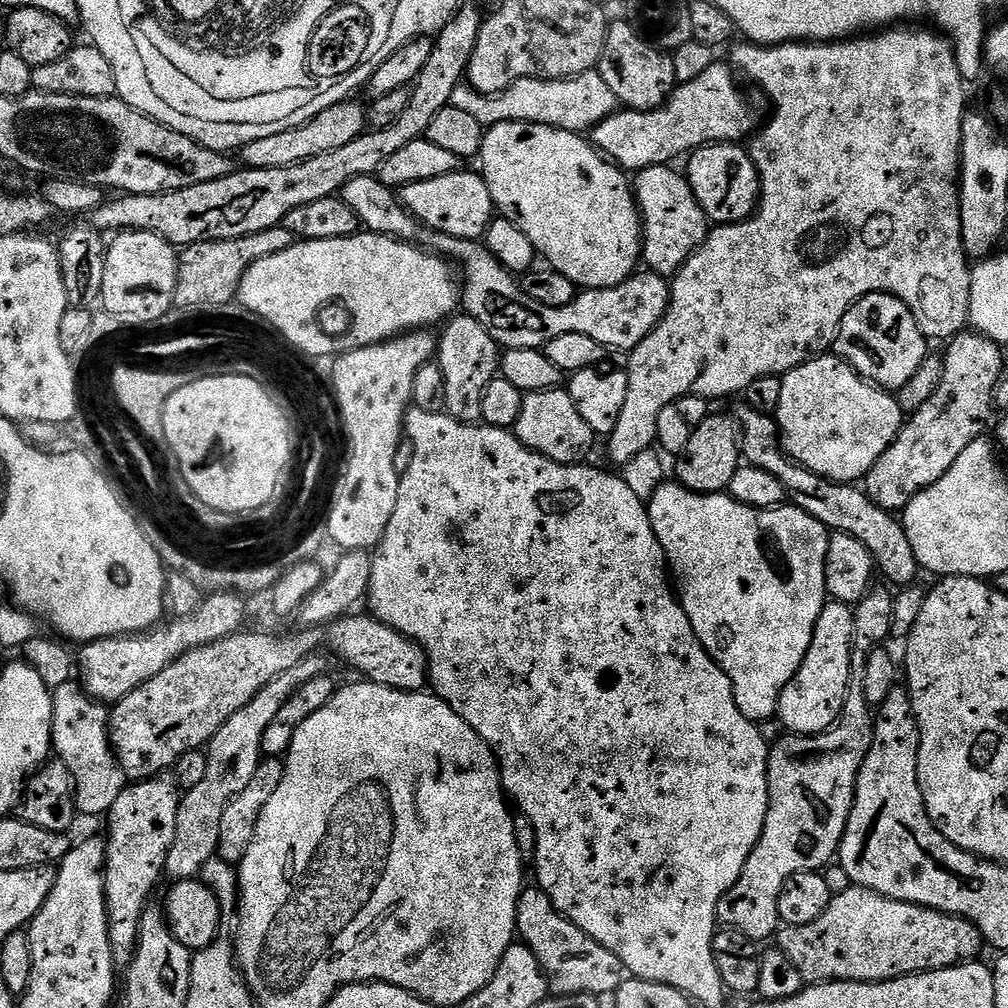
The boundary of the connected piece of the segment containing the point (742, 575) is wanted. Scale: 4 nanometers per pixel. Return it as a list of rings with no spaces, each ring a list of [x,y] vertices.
[[[679,482],[660,484],[658,490],[654,490],[654,494],[646,503],[650,526],[654,526],[654,534],[664,551],[667,571],[674,581],[674,588],[678,593],[682,610],[686,610],[686,618],[690,618],[690,626],[694,626],[694,634],[698,634],[698,642],[702,642],[702,646],[708,651],[710,658],[714,658],[717,666],[730,678],[734,698],[738,702],[738,710],[742,710],[742,714],[746,714],[746,718],[750,718],[754,722],[773,719],[780,710],[782,690],[786,690],[786,686],[794,678],[794,674],[802,666],[802,662],[810,650],[818,614],[822,614],[824,605],[829,599],[826,586],[829,528],[795,506],[751,508],[723,492],[692,492],[688,488],[683,488]]]

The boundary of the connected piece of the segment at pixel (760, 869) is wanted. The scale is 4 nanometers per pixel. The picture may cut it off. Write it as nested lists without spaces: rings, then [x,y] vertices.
[[[879,586],[873,587],[861,600],[854,606],[852,617],[854,618],[854,634],[852,635],[852,677],[848,683],[848,697],[844,703],[844,713],[840,715],[839,720],[828,729],[827,732],[820,732],[816,736],[797,736],[795,734],[781,735],[780,739],[775,744],[771,745],[768,754],[768,813],[766,814],[766,822],[764,823],[764,829],[760,835],[760,841],[754,846],[754,850],[750,854],[750,858],[746,858],[746,866],[742,866],[742,874],[738,878],[738,882],[734,882],[734,886],[730,886],[730,890],[722,898],[722,902],[718,902],[718,914],[716,915],[717,921],[725,929],[741,932],[746,934],[746,938],[757,942],[763,942],[777,935],[778,927],[781,923],[780,915],[778,914],[778,898],[782,894],[782,886],[786,886],[786,882],[794,874],[799,872],[820,872],[825,866],[833,863],[834,857],[840,850],[840,839],[844,836],[844,831],[848,825],[848,819],[850,818],[850,810],[852,809],[852,803],[856,797],[856,779],[860,773],[860,767],[862,762],[866,758],[866,754],[870,750],[872,745],[872,730],[874,727],[874,712],[873,709],[866,702],[866,694],[864,693],[864,687],[862,686],[862,678],[866,674],[866,658],[872,653],[873,648],[877,647],[884,639],[889,639],[892,636],[892,619],[894,618],[894,596],[893,593],[887,587],[879,588]]]

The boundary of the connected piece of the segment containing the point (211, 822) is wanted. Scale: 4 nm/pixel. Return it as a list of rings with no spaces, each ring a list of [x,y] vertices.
[[[313,654],[305,657],[290,670],[282,670],[278,678],[266,682],[242,710],[230,714],[226,722],[214,734],[214,738],[206,745],[208,765],[206,775],[198,786],[187,789],[181,795],[178,806],[178,826],[174,826],[174,842],[170,846],[170,854],[166,858],[166,872],[173,881],[191,880],[201,875],[204,863],[216,856],[218,846],[218,829],[222,822],[222,814],[226,806],[250,783],[254,778],[254,770],[258,770],[262,759],[262,734],[266,734],[266,726],[274,720],[278,710],[282,708],[298,690],[298,686],[306,686],[310,678],[318,678],[329,671],[328,660],[323,654]]]

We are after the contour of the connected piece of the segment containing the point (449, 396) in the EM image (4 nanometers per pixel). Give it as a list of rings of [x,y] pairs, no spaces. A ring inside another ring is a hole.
[[[456,314],[443,325],[444,333],[439,333],[435,363],[442,370],[444,383],[443,411],[461,420],[463,424],[475,424],[482,414],[482,394],[500,371],[501,345],[487,332],[474,317]]]

